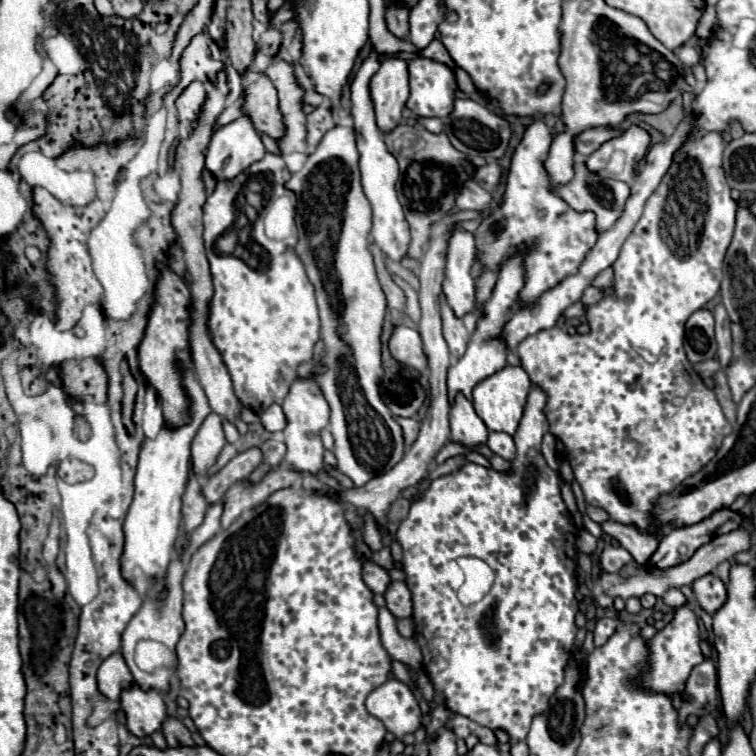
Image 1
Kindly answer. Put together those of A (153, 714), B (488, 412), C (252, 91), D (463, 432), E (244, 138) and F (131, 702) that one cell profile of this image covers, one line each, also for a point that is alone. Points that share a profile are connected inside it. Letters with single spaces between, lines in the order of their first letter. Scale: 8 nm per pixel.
A F
B
C
D
E

